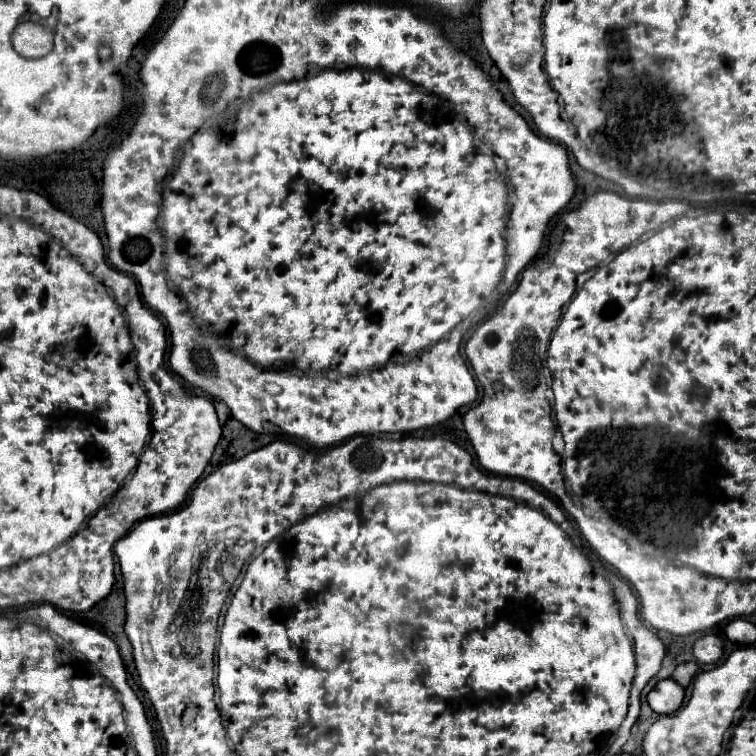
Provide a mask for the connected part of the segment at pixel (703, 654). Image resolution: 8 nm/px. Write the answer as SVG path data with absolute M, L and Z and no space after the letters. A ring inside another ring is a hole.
M715 634L701 636L693 646L693 654L697 662L705 662L705 664L717 662L723 656L723 640Z

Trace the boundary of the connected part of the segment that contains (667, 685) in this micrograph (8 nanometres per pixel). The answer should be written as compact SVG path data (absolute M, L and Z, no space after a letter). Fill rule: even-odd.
M673 678L661 680L647 694L647 700L657 714L673 714L683 704L683 686L679 686Z

